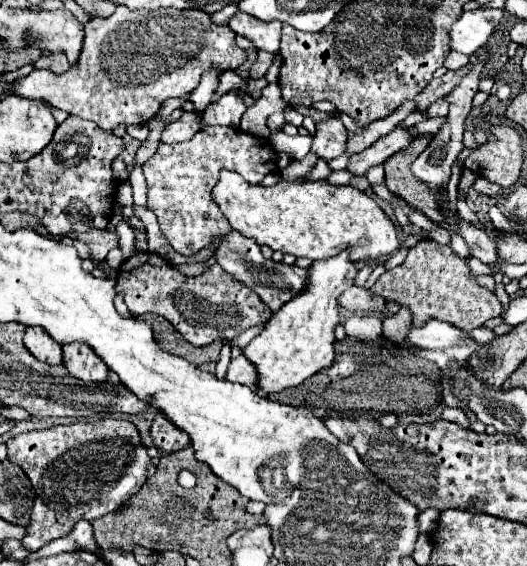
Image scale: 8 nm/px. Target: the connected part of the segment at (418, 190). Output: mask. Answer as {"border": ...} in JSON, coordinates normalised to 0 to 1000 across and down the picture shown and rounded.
{"border":[[[793,239],[770,263],[763,263],[759,270],[748,270],[740,281],[729,284],[732,330],[751,348],[767,352],[778,366],[805,376],[816,390],[843,401],[846,390],[843,390],[843,380],[835,376],[839,366],[831,362],[835,355],[831,355],[827,341],[808,334],[808,327],[801,320],[793,320],[778,302],[782,284],[812,260],[816,246],[820,246],[820,239]]]}

